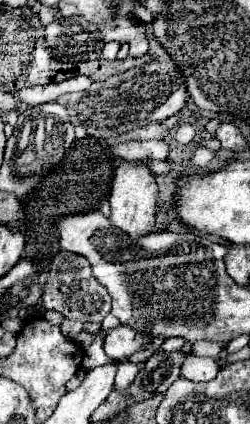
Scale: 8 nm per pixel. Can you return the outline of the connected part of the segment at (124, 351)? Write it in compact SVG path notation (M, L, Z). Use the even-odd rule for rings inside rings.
M120 325L106 335L104 351L108 357L112 357L116 361L124 361L124 359L132 357L134 353L142 351L148 343L152 343L150 335L138 333L128 325Z

